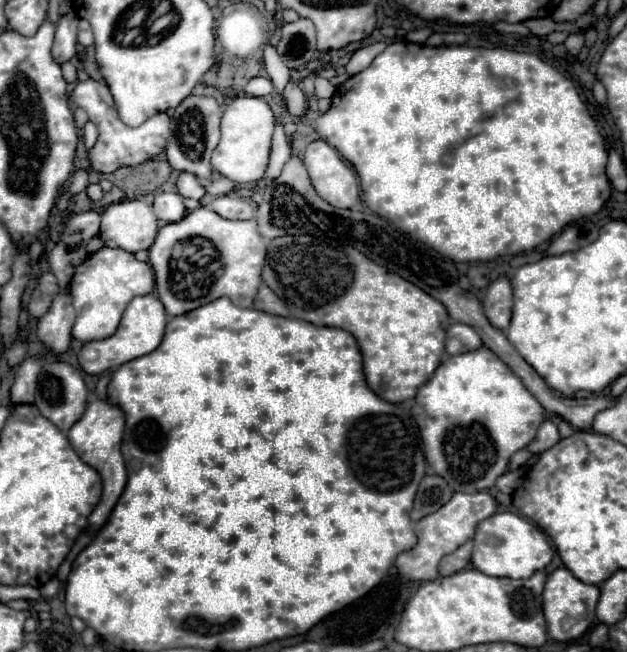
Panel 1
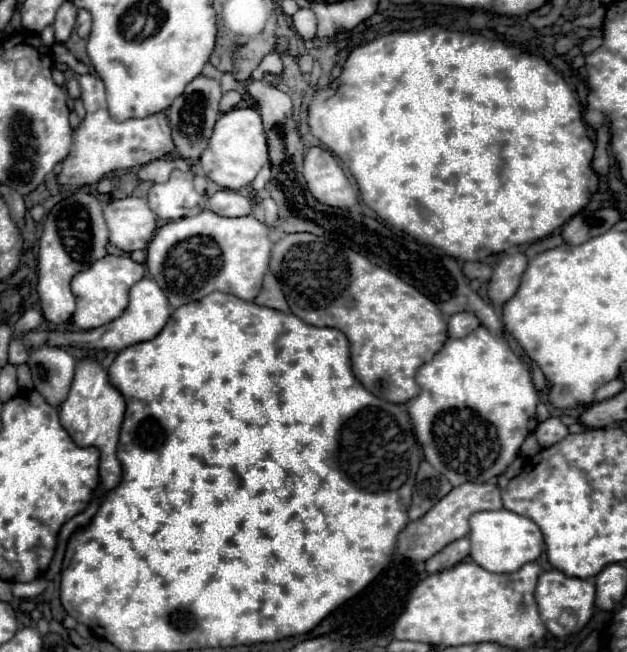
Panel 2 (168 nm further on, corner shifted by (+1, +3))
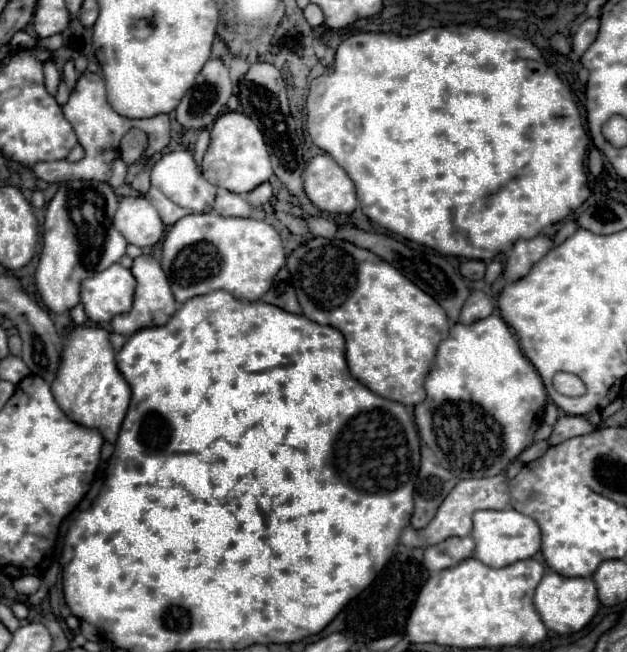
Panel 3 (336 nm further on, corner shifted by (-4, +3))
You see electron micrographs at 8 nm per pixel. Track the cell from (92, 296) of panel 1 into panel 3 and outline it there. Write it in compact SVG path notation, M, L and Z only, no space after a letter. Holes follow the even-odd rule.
M115 263L81 283L81 303L93 323L109 323L115 315L131 309L133 291L135 277Z

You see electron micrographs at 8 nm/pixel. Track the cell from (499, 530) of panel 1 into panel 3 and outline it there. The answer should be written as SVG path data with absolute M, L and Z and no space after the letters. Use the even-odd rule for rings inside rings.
M503 509L503 511L477 511L473 515L473 541L475 541L475 557L489 567L505 567L521 559L533 557L541 547L541 535L539 525L515 511L515 509Z

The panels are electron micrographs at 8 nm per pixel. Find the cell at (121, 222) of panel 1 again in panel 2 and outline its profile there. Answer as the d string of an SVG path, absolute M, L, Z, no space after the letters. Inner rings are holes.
M144 197L110 201L104 209L104 217L110 231L110 243L126 253L146 249L158 229L158 219Z

